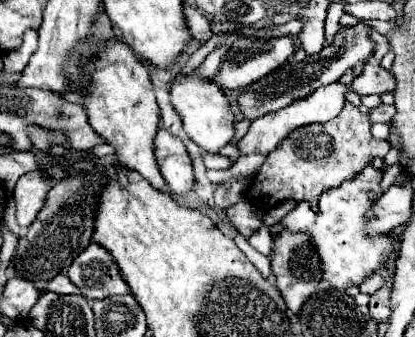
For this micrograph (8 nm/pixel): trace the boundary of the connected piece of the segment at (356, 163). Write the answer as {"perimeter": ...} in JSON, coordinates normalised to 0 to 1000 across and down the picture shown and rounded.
{"perimeter":[[[831,306],[822,335],[788,365],[730,371],[725,383],[696,395],[663,448],[653,448],[639,484],[614,513],[614,543],[605,543],[590,585],[622,623],[653,620],[692,591],[745,596],[749,620],[766,626],[769,579],[788,561],[817,555],[831,531],[865,513],[899,466],[928,466],[942,430],[913,418],[894,401],[894,359],[846,306]]]}

